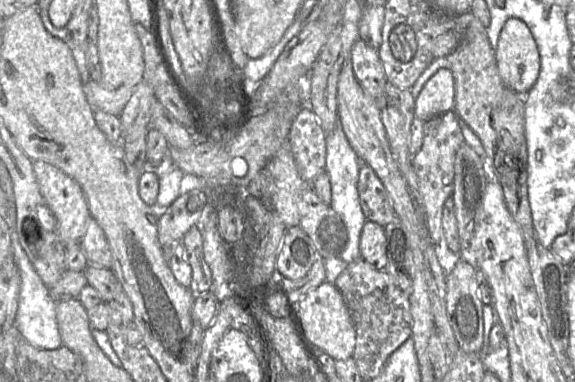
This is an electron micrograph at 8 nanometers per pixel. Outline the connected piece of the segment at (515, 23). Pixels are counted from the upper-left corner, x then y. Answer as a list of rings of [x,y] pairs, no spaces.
[[[509,18],[499,36],[496,63],[503,83],[524,96],[535,84],[540,56],[533,35],[519,18]]]

